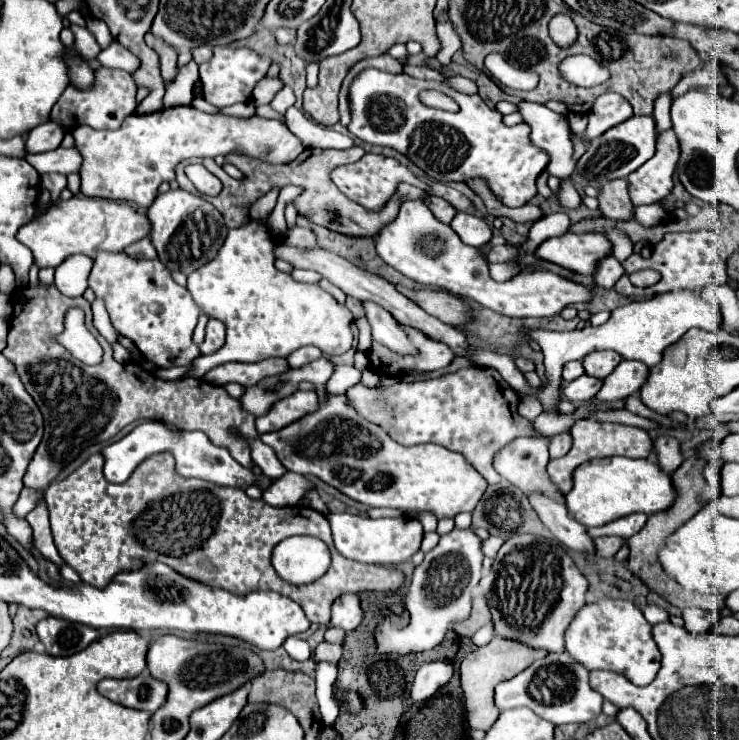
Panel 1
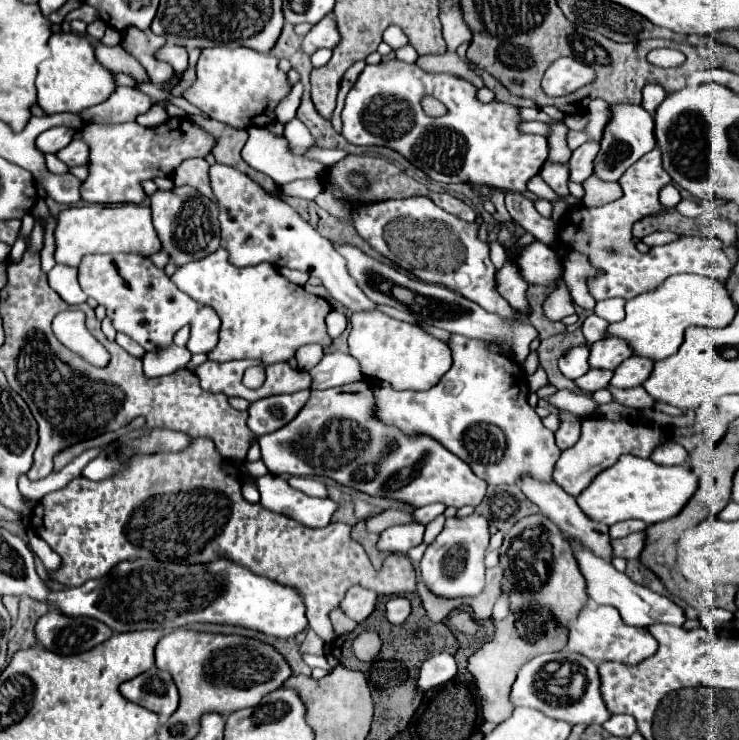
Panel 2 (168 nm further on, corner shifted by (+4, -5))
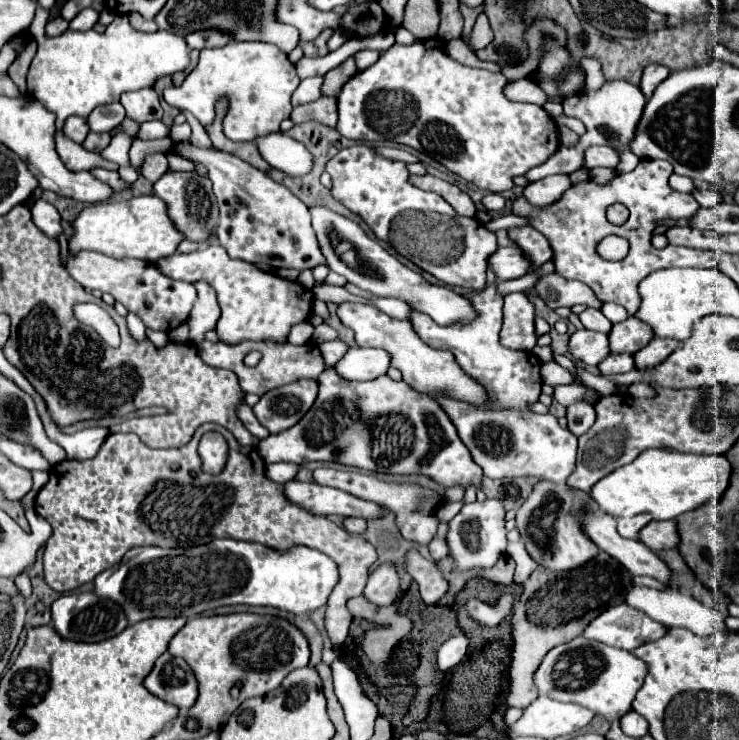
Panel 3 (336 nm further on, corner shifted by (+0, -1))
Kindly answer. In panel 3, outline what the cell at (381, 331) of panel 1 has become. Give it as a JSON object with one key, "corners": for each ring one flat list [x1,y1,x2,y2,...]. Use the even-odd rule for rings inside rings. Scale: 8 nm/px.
{"corners":[[185,142,181,144,181,150,177,150,177,154,207,166,209,180,213,182,213,192,217,196,221,212,217,226,219,244,227,250,231,258,271,268,295,268,295,270,327,264,327,260,319,250,315,230,311,230,309,208,285,186,277,184,275,180,271,180,245,160,215,148,201,150]]}

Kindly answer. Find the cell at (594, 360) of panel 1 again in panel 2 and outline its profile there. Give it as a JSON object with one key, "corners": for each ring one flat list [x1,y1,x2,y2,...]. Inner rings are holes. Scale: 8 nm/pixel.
{"corners":[[609,336,605,340,599,340,599,342,591,344,589,364,591,364,591,368,615,370,629,356,633,356,633,348,623,338]]}

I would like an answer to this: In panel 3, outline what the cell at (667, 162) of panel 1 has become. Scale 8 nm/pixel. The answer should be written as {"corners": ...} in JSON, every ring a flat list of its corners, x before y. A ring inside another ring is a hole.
{"corners":[[643,158,633,172,617,174,609,184,599,186,589,182,581,182,571,186,557,202,535,208,525,198,515,200,513,212,525,214,531,218,531,226,543,232,553,248,553,262,557,274,569,280,585,282,601,302,615,302,627,308,633,316,639,308,639,282,655,270,663,268,717,268,717,254,713,250,695,250,685,246,665,246,657,250,651,246,651,232,657,220,665,218,687,218,699,210,699,204,689,194,679,194,669,188,667,178,673,174,673,166,665,160],[621,202,629,210,629,218,623,226,615,226,605,218,605,210,609,204],[617,234,629,240,629,254,621,262,607,262,597,252,595,246,601,238]]}

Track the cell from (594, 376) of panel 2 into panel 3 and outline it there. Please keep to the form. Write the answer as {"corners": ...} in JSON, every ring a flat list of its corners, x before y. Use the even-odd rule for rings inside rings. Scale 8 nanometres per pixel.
{"corners":[[609,354,603,362,599,362,599,372,601,376,611,376,611,374,625,374,633,370,633,356,629,354]]}

